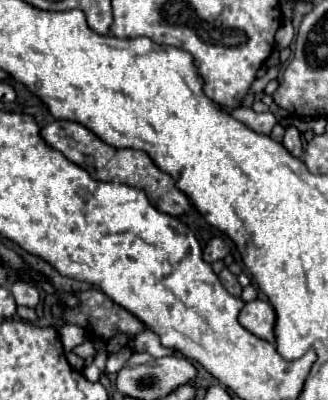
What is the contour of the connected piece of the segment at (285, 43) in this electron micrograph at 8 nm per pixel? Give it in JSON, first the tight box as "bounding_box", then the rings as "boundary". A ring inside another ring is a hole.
{"bounding_box":[275,21,295,51],"boundary":[[[285,21],[285,23],[279,27],[277,35],[275,35],[275,41],[277,41],[277,49],[279,49],[279,51],[287,49],[287,47],[291,45],[291,41],[293,41],[293,35],[295,35],[295,31],[293,31],[293,25],[291,25],[289,21]]]}

